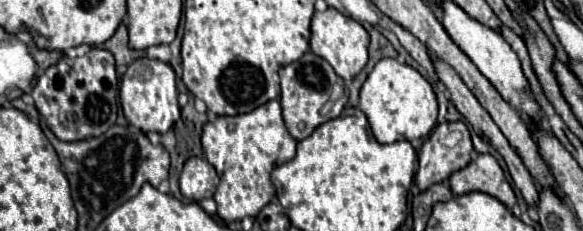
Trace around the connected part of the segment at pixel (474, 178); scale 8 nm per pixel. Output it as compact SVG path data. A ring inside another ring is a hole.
M478 154L478 158L470 162L470 166L454 172L448 184L458 196L476 190L498 198L506 208L512 208L516 204L514 190L492 154Z

